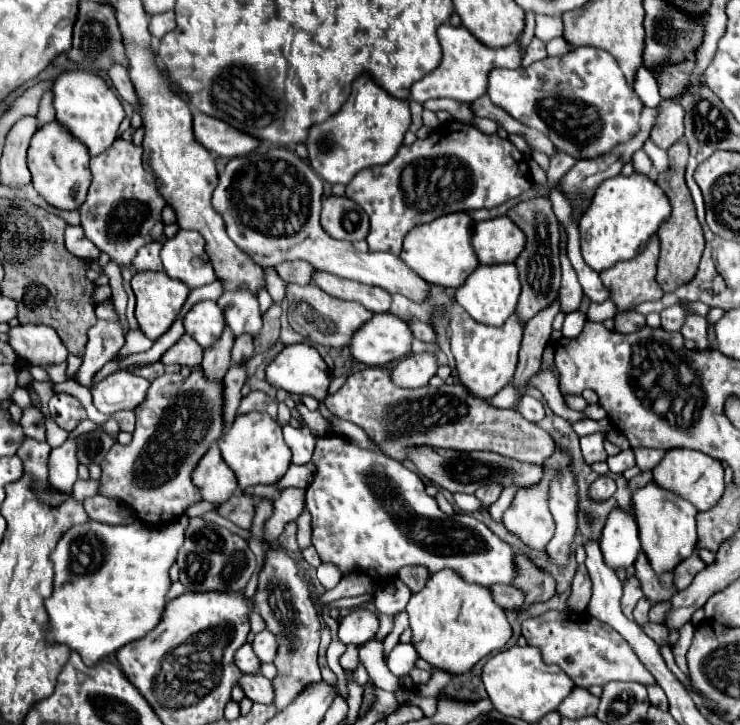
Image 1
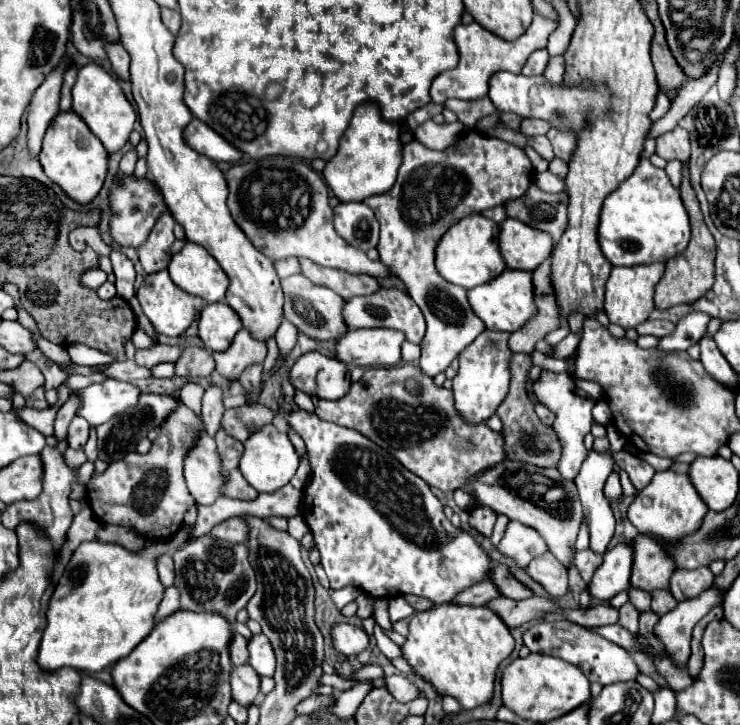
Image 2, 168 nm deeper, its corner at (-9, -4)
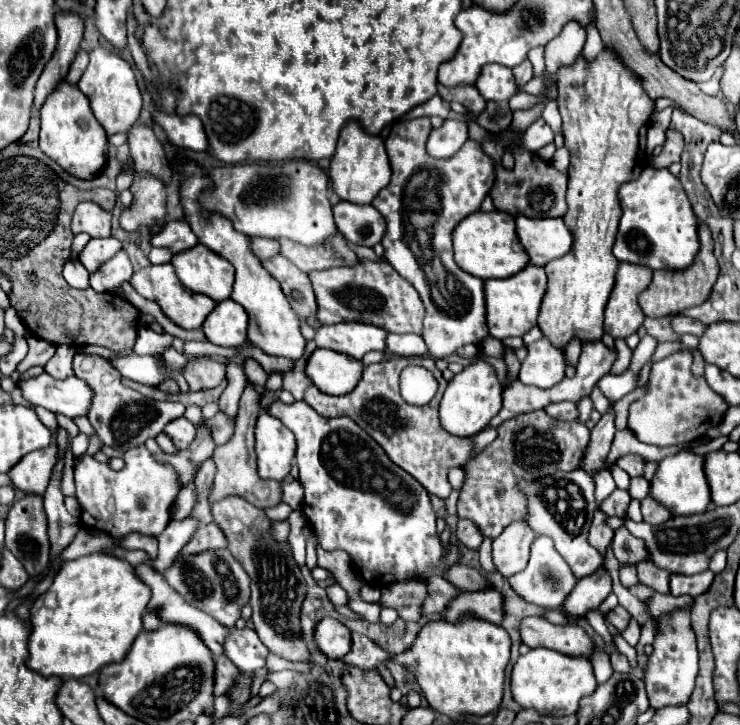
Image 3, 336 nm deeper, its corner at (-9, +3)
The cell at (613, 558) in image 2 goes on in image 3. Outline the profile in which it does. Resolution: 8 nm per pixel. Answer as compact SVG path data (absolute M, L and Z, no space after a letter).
M600 568L600 572L594 572L592 576L584 576L578 580L574 590L566 598L564 608L572 618L582 616L586 614L586 610L598 608L610 592L612 592L610 572L606 568Z

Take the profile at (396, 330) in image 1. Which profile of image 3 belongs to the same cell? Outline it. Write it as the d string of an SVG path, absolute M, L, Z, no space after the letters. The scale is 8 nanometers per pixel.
M340 322L332 326L322 326L316 330L316 344L318 348L328 348L334 352L342 352L356 360L370 350L386 350L388 332L374 324L360 324L360 322Z

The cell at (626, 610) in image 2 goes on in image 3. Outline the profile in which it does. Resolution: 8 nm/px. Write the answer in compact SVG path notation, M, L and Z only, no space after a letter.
M634 618L628 622L628 628L622 632L622 638L624 638L630 646L636 646L636 642L638 642L638 638L640 638L640 624L638 624Z

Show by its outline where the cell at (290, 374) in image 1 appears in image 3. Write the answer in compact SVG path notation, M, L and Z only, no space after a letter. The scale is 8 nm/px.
M316 348L306 362L306 376L316 388L328 394L348 394L362 376L362 362L346 354Z

